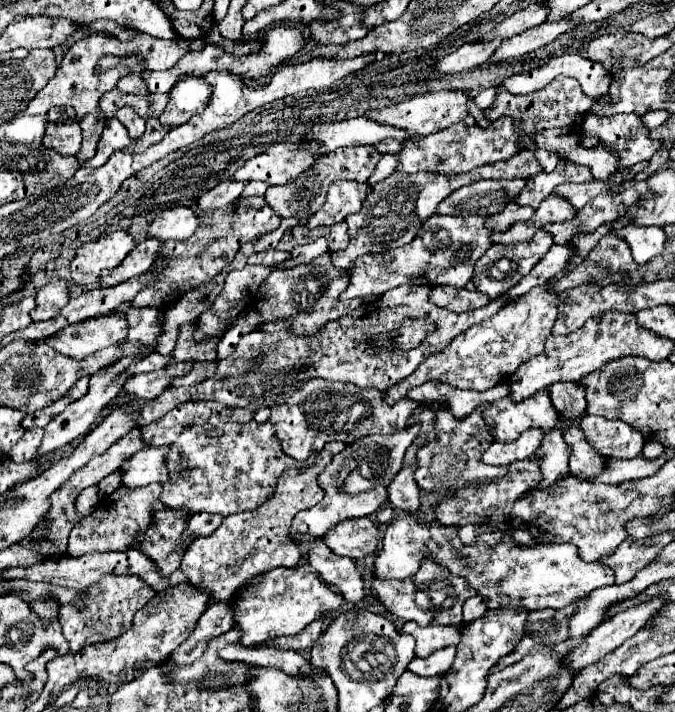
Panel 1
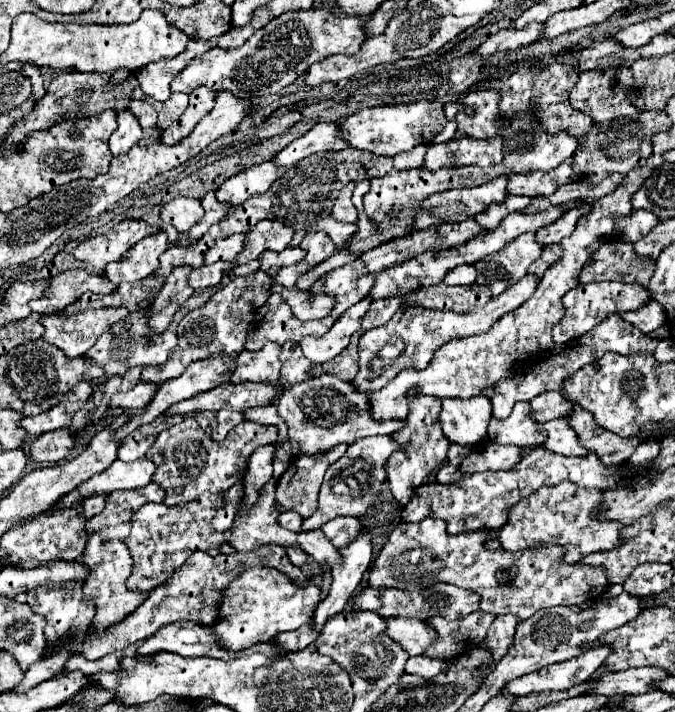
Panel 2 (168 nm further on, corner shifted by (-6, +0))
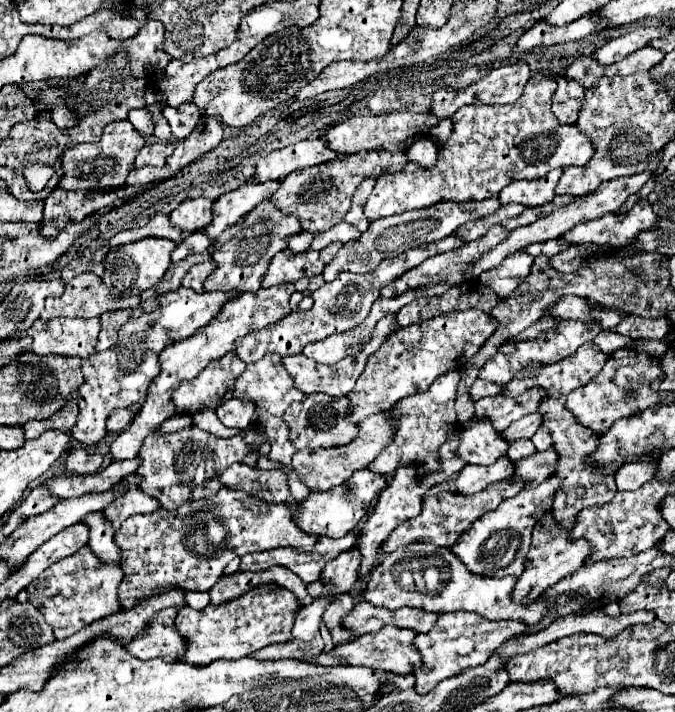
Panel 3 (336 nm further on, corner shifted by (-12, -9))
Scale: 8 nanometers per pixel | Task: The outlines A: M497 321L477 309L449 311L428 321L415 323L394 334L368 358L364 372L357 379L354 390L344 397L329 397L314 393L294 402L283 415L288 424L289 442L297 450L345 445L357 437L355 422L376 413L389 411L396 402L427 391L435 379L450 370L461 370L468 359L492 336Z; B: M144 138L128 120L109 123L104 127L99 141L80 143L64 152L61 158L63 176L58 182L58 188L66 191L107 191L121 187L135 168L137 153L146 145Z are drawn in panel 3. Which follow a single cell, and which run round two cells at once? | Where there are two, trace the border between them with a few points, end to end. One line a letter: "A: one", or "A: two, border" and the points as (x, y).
A: two, border (347, 395), (349, 401), (348, 415), (354, 422)
B: one

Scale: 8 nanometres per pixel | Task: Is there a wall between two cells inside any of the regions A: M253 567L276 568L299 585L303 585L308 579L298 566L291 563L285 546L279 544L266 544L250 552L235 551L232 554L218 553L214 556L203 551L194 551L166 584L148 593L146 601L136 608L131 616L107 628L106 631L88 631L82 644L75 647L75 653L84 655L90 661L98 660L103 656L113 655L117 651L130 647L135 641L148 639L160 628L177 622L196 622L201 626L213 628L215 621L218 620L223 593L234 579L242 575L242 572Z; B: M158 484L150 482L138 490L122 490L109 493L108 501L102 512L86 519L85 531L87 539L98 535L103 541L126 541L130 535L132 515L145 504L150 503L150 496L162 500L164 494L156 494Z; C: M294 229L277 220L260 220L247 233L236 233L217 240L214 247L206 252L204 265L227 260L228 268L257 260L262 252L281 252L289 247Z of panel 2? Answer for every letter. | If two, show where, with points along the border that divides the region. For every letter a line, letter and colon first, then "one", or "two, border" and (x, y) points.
A: one
B: one
C: two, border (245, 233), (241, 250), (232, 262), (228, 261)

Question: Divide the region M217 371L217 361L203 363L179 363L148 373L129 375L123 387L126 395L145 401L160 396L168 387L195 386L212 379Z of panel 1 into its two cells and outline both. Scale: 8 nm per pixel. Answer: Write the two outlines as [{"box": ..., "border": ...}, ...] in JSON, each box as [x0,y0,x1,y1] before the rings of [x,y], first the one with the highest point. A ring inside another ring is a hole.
[{"box":[171,361,217,388],"border":[[[217,361],[193,363],[192,368],[184,376],[172,380],[171,388],[195,386],[212,379],[217,371]]]},{"box":[123,363,193,401],"border":[[[179,363],[148,373],[129,375],[123,387],[126,395],[132,394],[136,399],[145,401],[155,399],[166,390],[172,380],[184,376],[192,368],[193,363]]]}]

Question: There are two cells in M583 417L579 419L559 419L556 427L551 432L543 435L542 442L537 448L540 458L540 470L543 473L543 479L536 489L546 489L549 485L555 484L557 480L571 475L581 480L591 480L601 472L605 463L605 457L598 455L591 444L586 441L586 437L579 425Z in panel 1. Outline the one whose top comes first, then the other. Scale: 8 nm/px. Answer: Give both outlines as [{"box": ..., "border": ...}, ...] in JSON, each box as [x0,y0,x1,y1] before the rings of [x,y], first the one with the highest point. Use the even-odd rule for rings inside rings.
[{"box":[536,417,583,489],"border":[[[583,417],[579,419],[559,419],[551,432],[543,435],[542,442],[537,448],[540,458],[540,470],[543,479],[536,489],[546,489],[555,484],[557,480],[570,475],[569,447],[564,443],[563,429],[569,425],[580,425]]]},{"box":[563,425,605,480],"border":[[[569,425],[563,429],[564,443],[569,447],[570,475],[581,480],[591,480],[601,472],[605,457],[598,455],[579,425]]]}]

